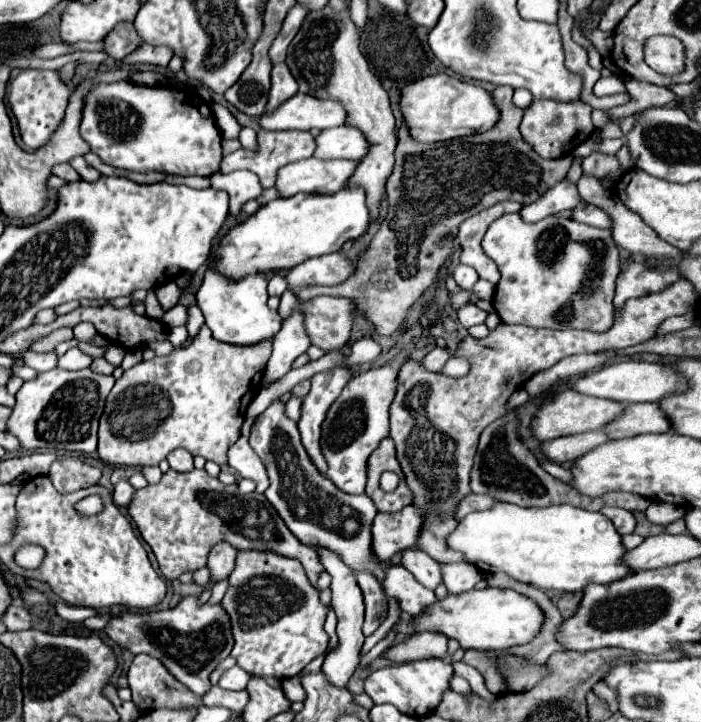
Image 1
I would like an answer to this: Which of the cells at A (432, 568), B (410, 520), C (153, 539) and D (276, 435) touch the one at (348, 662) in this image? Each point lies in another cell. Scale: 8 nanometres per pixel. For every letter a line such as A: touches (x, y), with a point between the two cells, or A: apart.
A: apart
B: apart
C: touches (320, 560)
D: touches (339, 557)

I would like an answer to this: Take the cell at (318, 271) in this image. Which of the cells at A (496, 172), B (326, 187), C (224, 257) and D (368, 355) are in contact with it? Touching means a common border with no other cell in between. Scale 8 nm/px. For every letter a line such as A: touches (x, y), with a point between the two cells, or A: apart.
A: touches (324, 285)
B: apart
C: touches (311, 258)
D: apart

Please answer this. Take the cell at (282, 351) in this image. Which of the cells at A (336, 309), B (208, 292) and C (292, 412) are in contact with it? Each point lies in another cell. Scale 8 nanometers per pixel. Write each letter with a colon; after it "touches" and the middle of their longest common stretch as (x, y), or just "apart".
A: touches (302, 324)
B: touches (279, 329)
C: apart

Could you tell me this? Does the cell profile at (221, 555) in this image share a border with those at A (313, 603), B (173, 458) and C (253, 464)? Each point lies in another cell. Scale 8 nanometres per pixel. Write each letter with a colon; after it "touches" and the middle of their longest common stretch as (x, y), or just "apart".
A: touches (234, 564)
B: apart
C: apart

